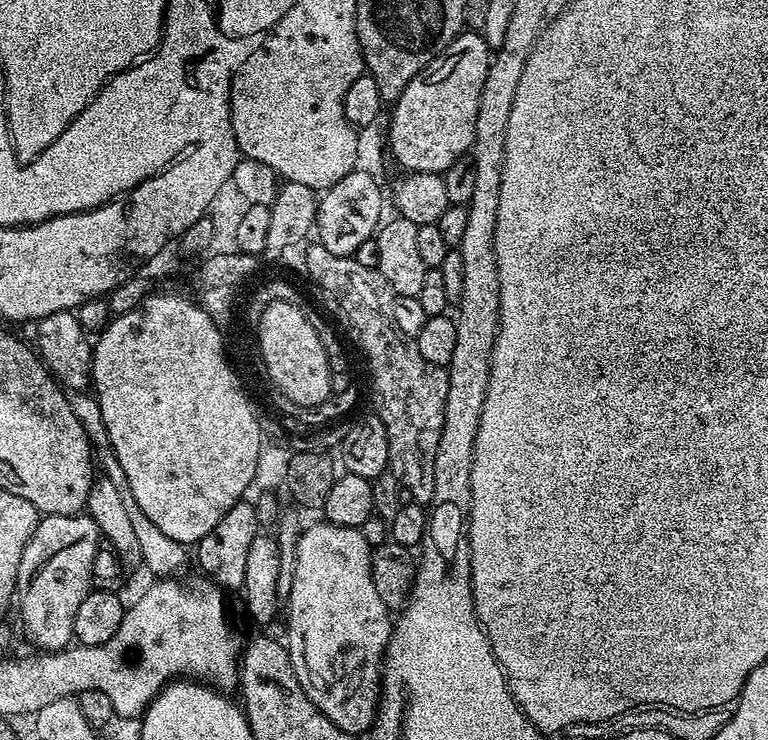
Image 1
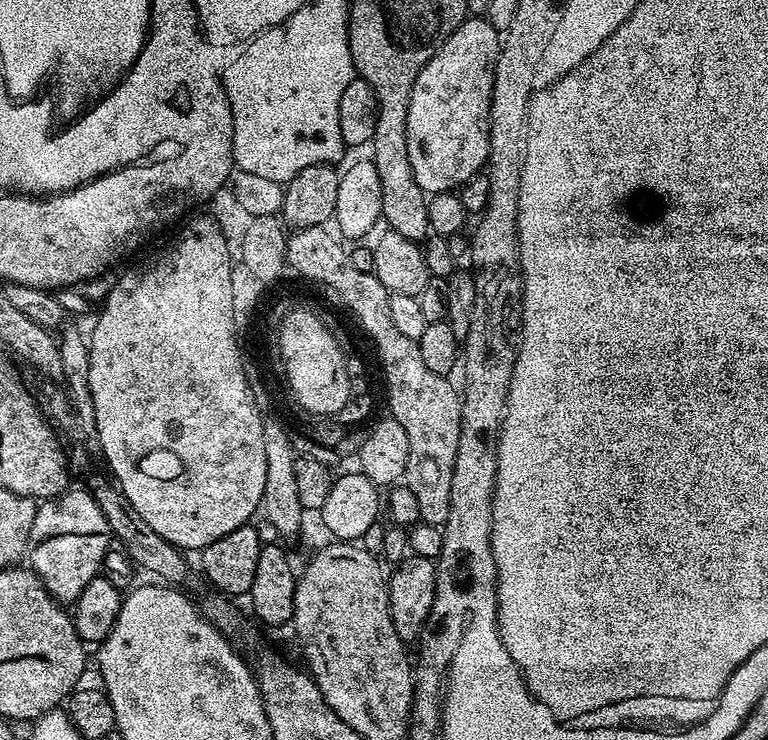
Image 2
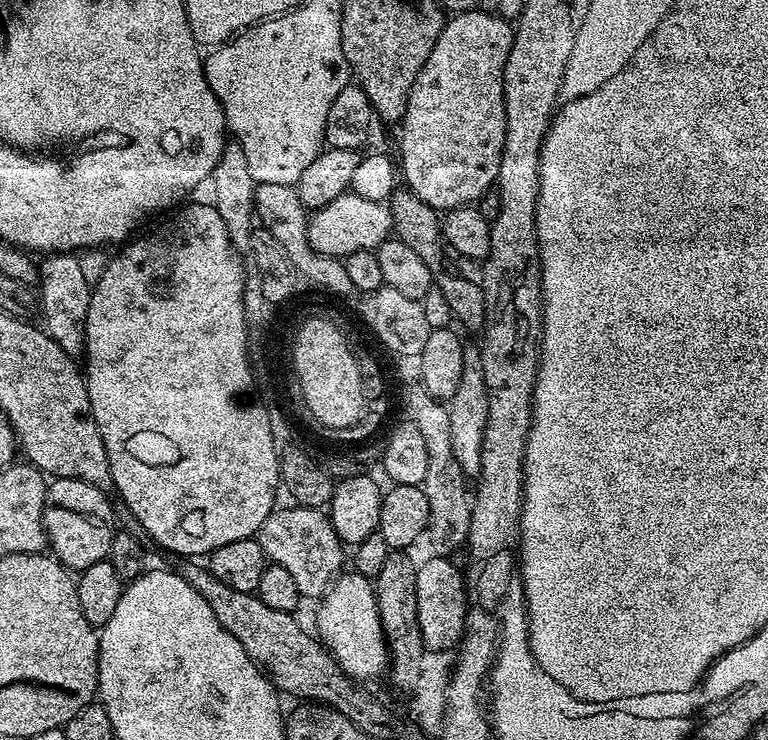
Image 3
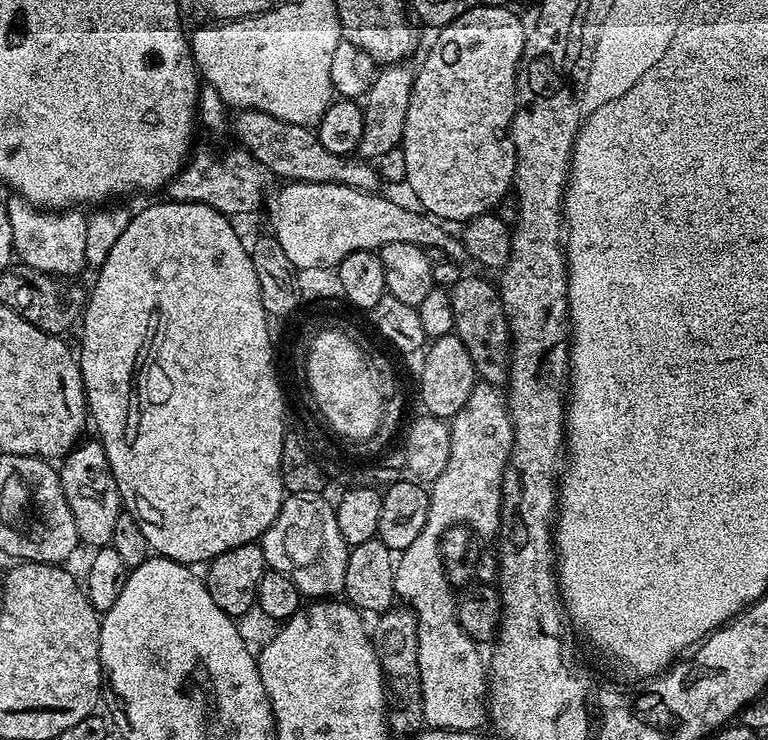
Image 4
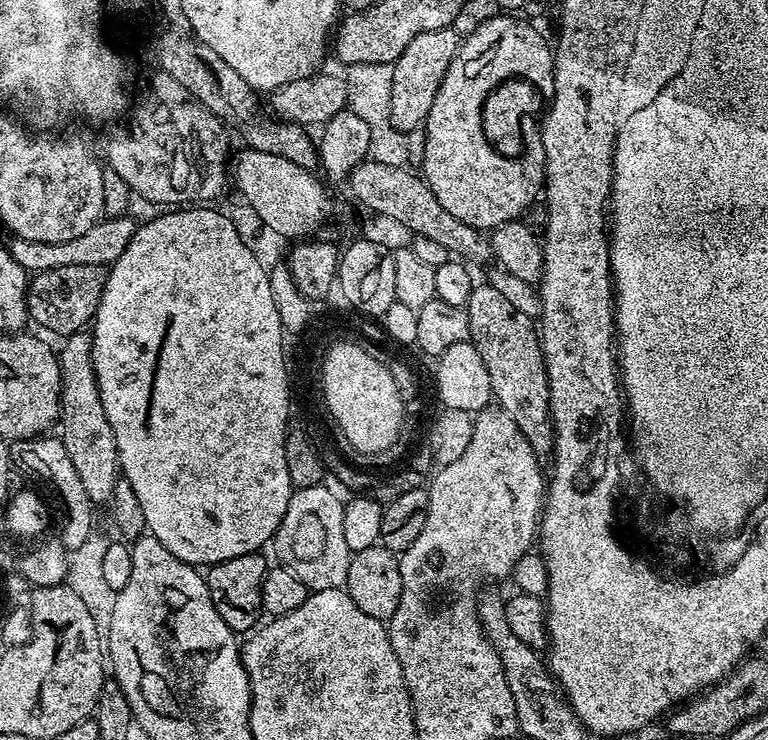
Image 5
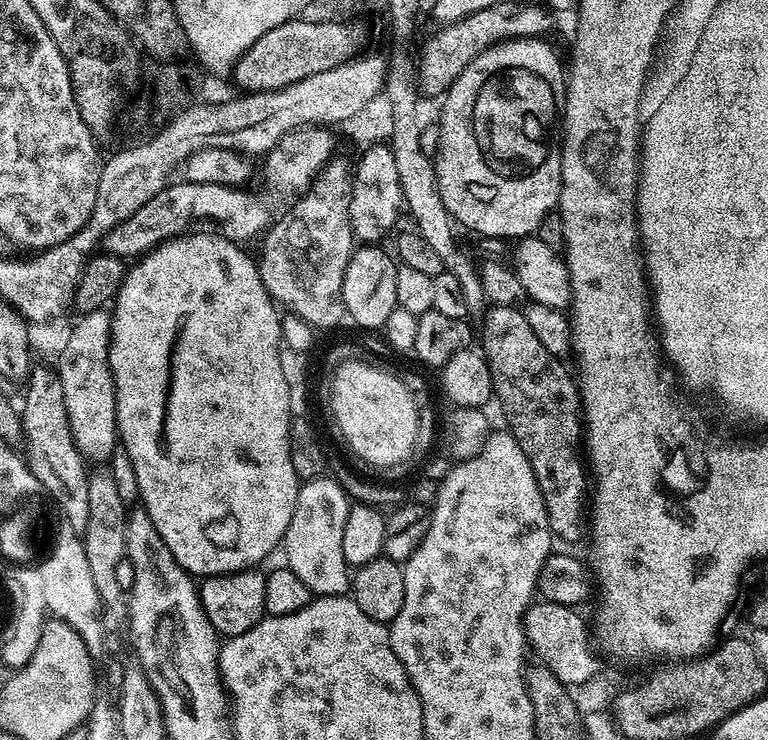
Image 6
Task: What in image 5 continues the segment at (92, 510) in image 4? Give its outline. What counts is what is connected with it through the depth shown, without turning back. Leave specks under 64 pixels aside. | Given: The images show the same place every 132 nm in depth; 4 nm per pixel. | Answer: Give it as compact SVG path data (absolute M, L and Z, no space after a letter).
M81 330L67 337L58 348L60 361L60 415L62 417L62 439L66 446L66 454L70 454L70 462L74 462L74 470L78 470L78 478L82 478L82 486L86 486L86 494L93 505L107 505L114 494L116 481L121 479L120 459L114 442L114 430L110 430L110 422L106 422L106 410L102 410L102 398L98 392L98 382L94 374L92 361L92 338L87 331Z

